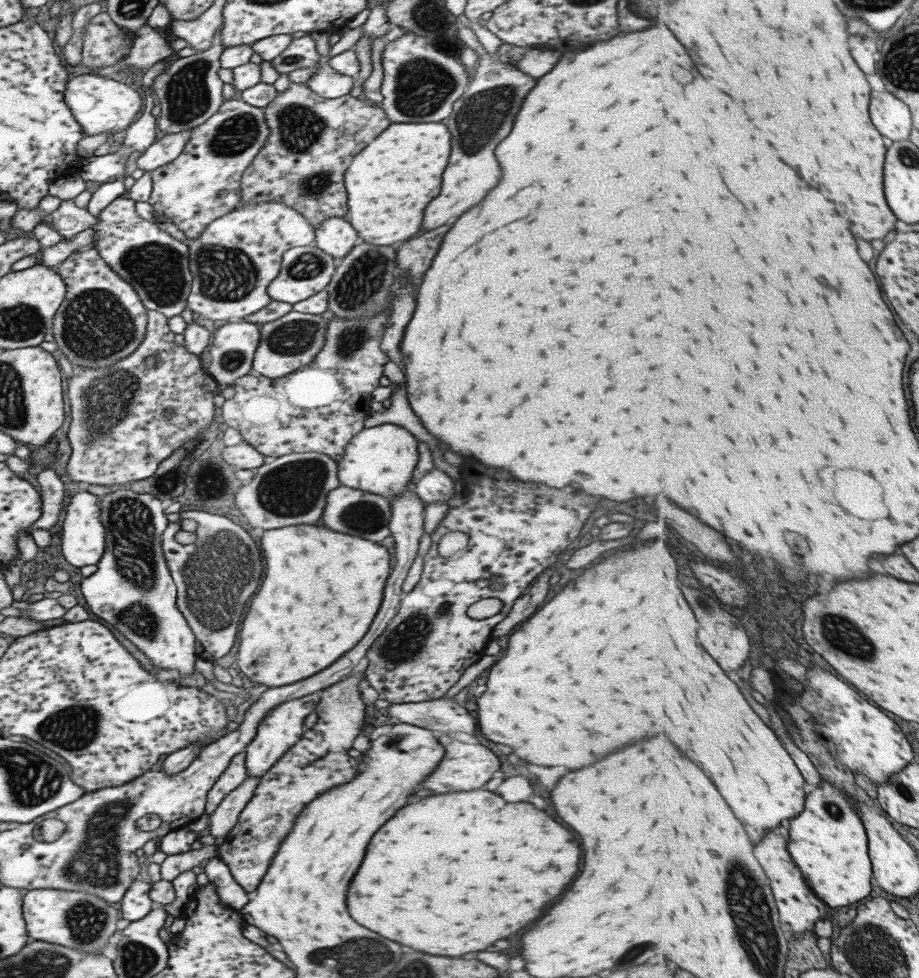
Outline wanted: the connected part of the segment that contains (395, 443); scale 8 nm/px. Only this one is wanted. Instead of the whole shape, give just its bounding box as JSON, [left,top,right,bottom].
[337,424,417,498]

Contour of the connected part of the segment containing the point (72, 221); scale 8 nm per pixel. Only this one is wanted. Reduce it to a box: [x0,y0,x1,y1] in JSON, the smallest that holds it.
[49,199,98,239]

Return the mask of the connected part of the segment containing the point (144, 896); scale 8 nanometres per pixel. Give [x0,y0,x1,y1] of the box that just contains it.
[119,878,155,922]

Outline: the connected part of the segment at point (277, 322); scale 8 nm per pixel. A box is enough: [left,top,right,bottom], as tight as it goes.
[252,311,326,380]

